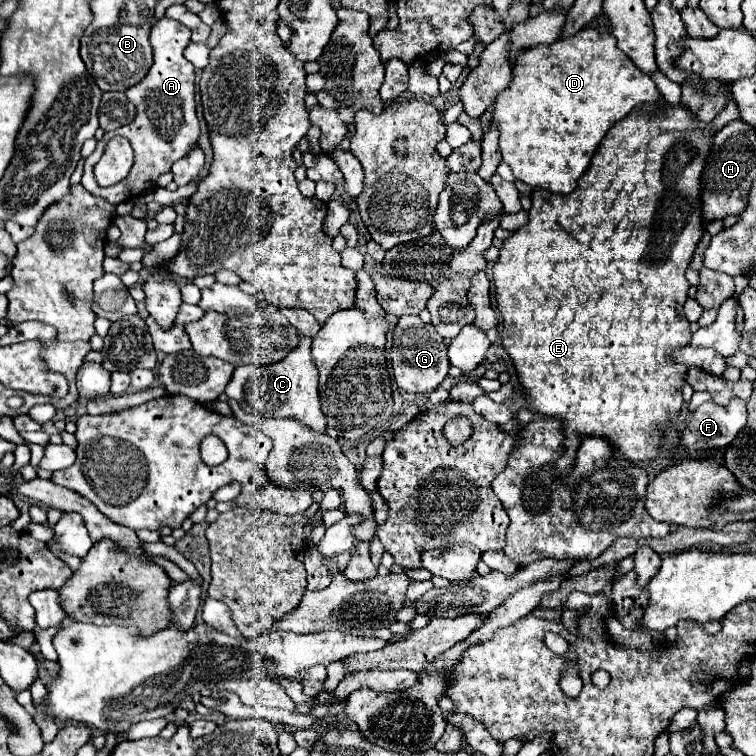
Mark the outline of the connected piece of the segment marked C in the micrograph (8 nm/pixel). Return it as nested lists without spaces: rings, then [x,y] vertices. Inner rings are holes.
[[[301,336],[299,346],[293,352],[289,352],[289,356],[279,364],[271,364],[265,368],[261,366],[235,368],[233,378],[225,388],[225,394],[231,400],[235,400],[239,408],[247,414],[255,414],[261,418],[295,418],[315,432],[325,432],[327,422],[321,412],[317,384],[319,374],[311,358],[311,338]]]

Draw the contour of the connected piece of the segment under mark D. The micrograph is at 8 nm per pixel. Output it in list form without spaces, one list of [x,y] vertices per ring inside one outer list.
[[[583,28],[571,38],[561,38],[547,46],[533,46],[517,56],[511,84],[497,96],[493,104],[493,118],[499,124],[499,146],[503,160],[511,166],[517,180],[531,190],[549,190],[557,194],[571,194],[577,178],[589,168],[591,156],[601,144],[609,128],[629,116],[635,108],[661,102],[661,92],[655,82],[641,72],[615,44],[609,32]]]

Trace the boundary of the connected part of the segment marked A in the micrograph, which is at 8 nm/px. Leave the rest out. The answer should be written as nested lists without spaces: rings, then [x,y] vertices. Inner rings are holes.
[[[161,18],[153,30],[151,30],[151,46],[155,54],[155,62],[149,70],[149,74],[133,88],[129,88],[125,94],[133,104],[137,106],[137,116],[131,124],[105,132],[105,136],[97,142],[95,152],[85,160],[85,174],[83,174],[83,186],[95,194],[103,196],[111,204],[121,204],[125,200],[131,200],[139,196],[141,192],[153,190],[157,186],[157,178],[165,172],[171,170],[173,162],[183,158],[187,152],[197,146],[199,140],[199,120],[195,114],[195,66],[183,56],[185,46],[191,42],[191,30],[171,18]],[[113,136],[125,136],[135,152],[135,164],[127,178],[123,178],[119,184],[111,188],[95,188],[95,178],[93,178],[93,166],[103,154],[105,144]]]

